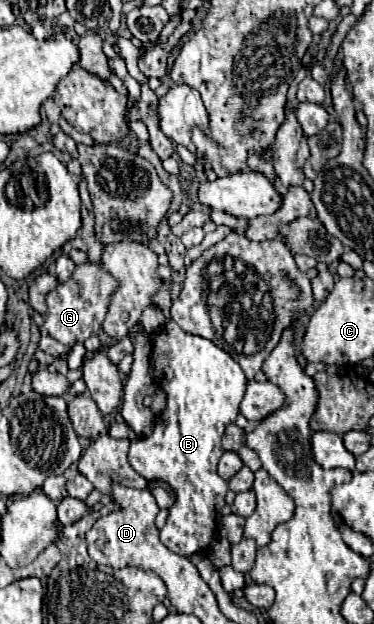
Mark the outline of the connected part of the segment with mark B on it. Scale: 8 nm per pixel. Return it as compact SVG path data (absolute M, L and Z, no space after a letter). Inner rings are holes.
M162 280L152 298L152 304L166 316L164 328L154 334L152 360L154 380L168 394L168 404L156 418L152 436L132 440L128 460L146 480L166 480L174 488L176 502L170 508L166 526L160 530L160 540L172 552L192 556L210 546L222 518L220 510L224 506L228 482L216 472L218 460L224 454L220 440L226 426L238 416L238 406L244 398L248 380L230 354L202 336L186 334L170 318L170 306L174 296L178 296L178 288L178 282Z

